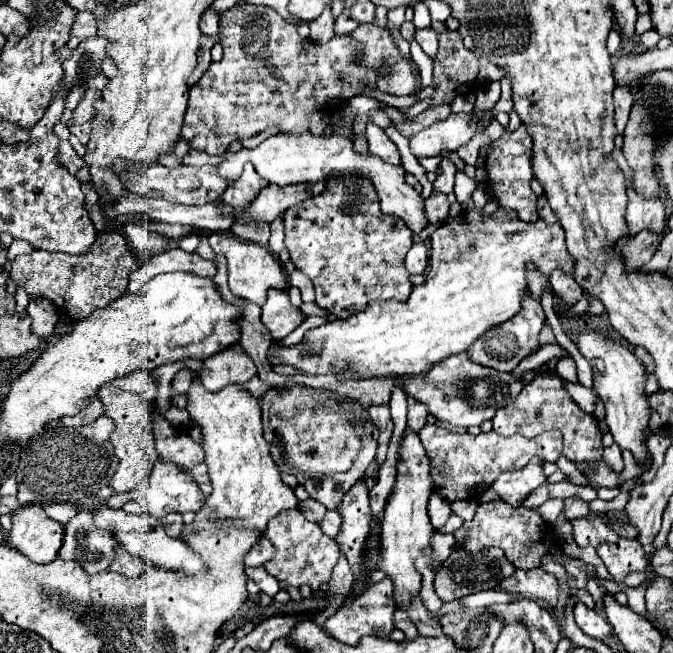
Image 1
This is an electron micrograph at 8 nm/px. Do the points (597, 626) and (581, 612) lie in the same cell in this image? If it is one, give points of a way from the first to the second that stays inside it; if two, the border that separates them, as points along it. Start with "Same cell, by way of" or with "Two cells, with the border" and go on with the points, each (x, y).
Same cell, by way of (596, 628)

